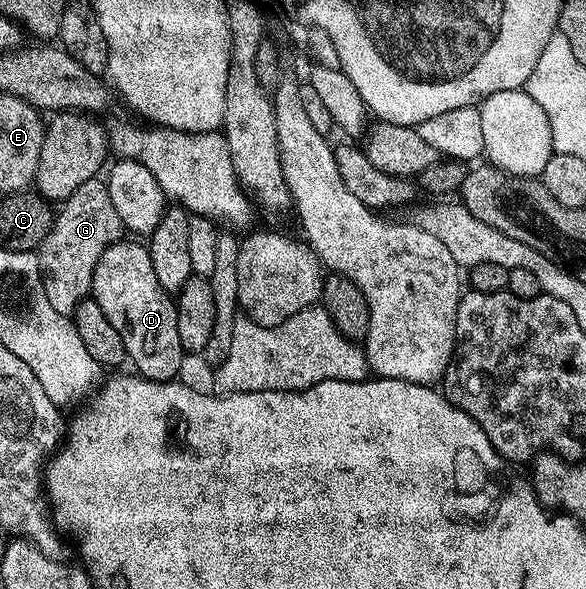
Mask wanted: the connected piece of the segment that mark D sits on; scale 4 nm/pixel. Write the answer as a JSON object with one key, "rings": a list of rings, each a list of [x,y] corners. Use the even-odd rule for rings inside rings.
{"rings":[[[128,238],[107,246],[103,258],[99,258],[99,266],[95,266],[91,296],[99,310],[107,314],[107,322],[119,330],[129,360],[138,368],[134,369],[147,380],[172,381],[181,368],[183,357],[177,306],[174,297],[165,292],[163,286],[159,286],[159,278],[155,278],[155,266],[151,266],[148,247]]]}

